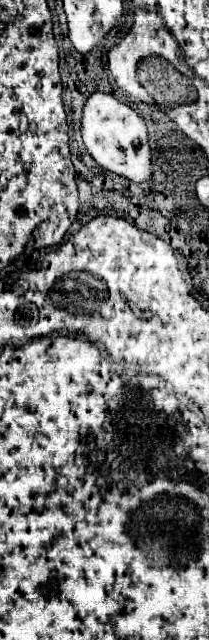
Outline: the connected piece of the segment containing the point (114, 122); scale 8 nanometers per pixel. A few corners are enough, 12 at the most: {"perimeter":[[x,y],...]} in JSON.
{"perimeter":[[92,93],[82,139],[94,161],[132,183],[154,175],[146,121]]}

